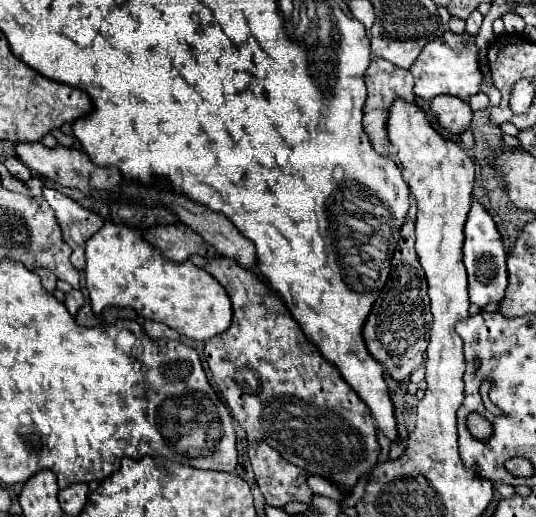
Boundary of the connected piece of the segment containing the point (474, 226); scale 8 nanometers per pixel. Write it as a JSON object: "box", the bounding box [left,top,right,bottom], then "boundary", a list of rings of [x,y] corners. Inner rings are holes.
{"box":[463,200,507,308],"boundary":[[[473,200],[473,204],[471,204],[463,232],[465,232],[463,264],[465,264],[467,276],[469,276],[471,304],[477,304],[479,308],[483,308],[491,302],[501,302],[505,296],[505,288],[507,288],[507,252],[505,252],[503,238],[497,230],[495,220],[477,200]]]}

